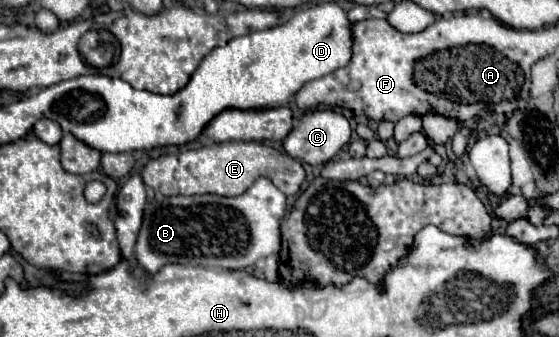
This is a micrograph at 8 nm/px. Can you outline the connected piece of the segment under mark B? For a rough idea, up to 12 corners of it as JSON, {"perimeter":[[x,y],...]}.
{"perimeter":[[156,196],[136,264],[244,270],[278,254],[286,196]]}

